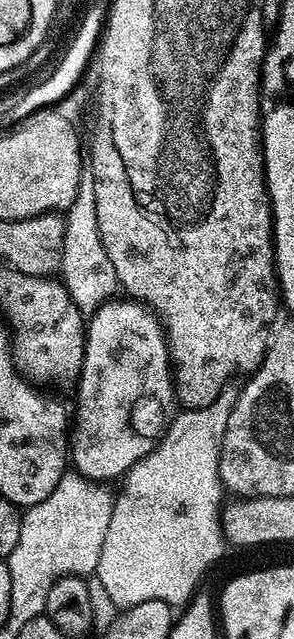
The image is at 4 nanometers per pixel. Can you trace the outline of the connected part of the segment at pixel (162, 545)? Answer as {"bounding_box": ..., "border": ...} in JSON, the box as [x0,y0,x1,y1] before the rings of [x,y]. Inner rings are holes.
{"bounding_box":[96,407,230,609],"border":[[[196,407],[179,412],[152,453],[132,465],[116,491],[96,580],[118,609],[144,601],[190,603],[202,574],[222,555],[220,453],[230,414],[214,413],[214,409],[196,413]]]}

